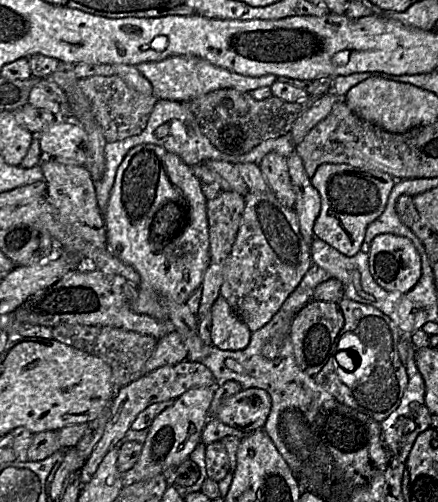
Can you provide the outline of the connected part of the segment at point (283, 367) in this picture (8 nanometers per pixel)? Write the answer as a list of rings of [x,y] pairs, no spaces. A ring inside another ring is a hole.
[[[312,264],[299,285],[263,327],[252,332],[248,346],[242,350],[222,350],[214,345],[204,346],[201,363],[213,374],[216,386],[233,380],[244,388],[264,389],[271,397],[271,410],[264,424],[264,431],[273,441],[278,452],[298,478],[328,477],[331,482],[332,461],[316,424],[320,407],[335,399],[318,385],[314,378],[302,371],[294,358],[289,337],[295,315],[312,300],[314,289],[330,275]]]

